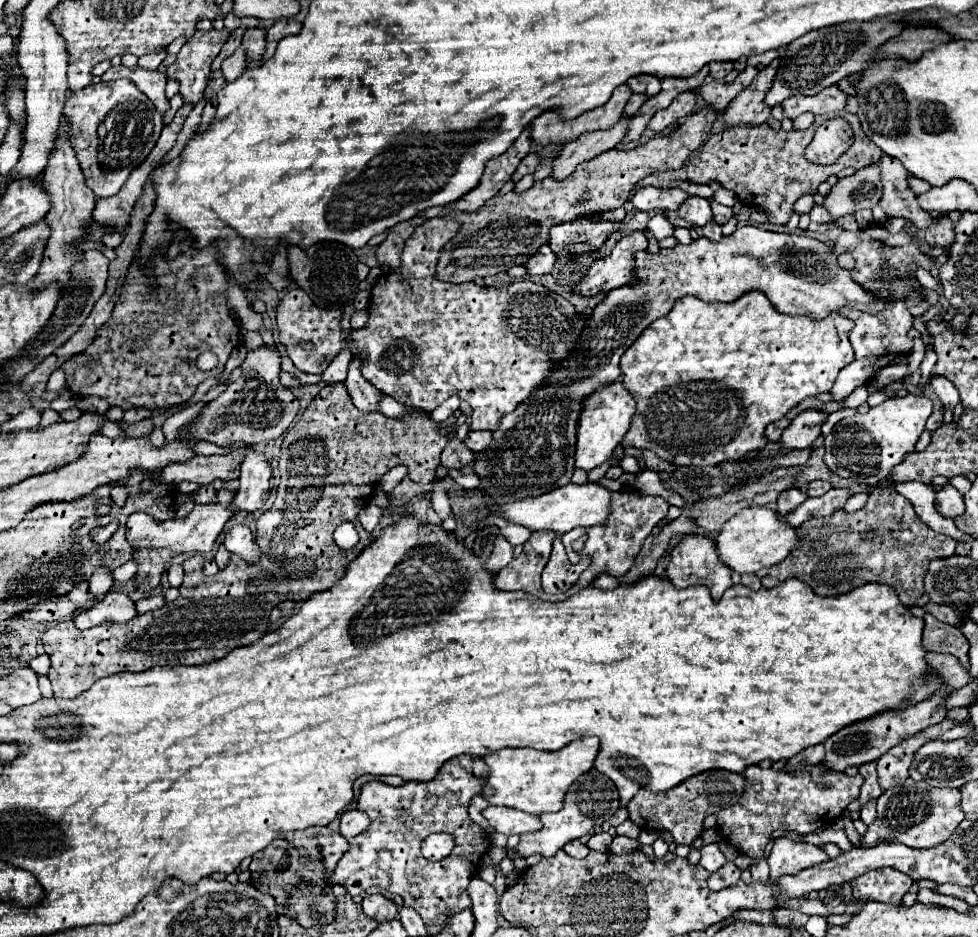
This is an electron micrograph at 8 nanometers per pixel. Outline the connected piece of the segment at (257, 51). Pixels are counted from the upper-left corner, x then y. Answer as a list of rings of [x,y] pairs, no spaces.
[[[258,27],[248,29],[246,35],[244,35],[244,39],[242,39],[242,45],[246,49],[248,63],[262,61],[264,59],[264,51],[266,51],[266,31],[262,31]]]

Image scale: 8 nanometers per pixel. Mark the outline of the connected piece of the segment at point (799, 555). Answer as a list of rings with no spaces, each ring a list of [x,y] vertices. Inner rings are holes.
[[[888,487],[874,489],[860,511],[836,511],[830,517],[814,517],[796,535],[800,539],[798,545],[780,565],[768,569],[762,577],[762,587],[772,589],[788,577],[796,577],[812,587],[816,595],[838,597],[866,583],[888,583],[906,607],[914,607],[924,593],[924,569],[928,569],[928,561],[952,555],[958,543],[924,525],[914,513],[912,503]],[[864,533],[872,533],[872,537],[864,539]]]

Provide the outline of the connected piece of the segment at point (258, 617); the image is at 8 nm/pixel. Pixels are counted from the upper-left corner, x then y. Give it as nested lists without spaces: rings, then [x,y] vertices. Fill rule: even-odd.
[[[200,555],[186,559],[182,567],[184,567],[184,583],[180,585],[178,599],[174,599],[172,603],[166,603],[158,611],[136,615],[128,623],[104,623],[88,631],[80,631],[72,619],[64,619],[52,625],[42,635],[44,649],[52,661],[48,679],[52,681],[52,689],[56,697],[74,699],[74,695],[80,695],[86,689],[90,689],[92,685],[90,661],[94,661],[96,655],[104,657],[108,653],[118,653],[118,651],[140,651],[148,657],[158,657],[160,665],[204,665],[204,663],[222,659],[232,649],[250,645],[258,641],[262,635],[266,635],[270,625],[270,611],[278,607],[282,601],[286,601],[286,591],[290,591],[290,579],[286,579],[286,573],[282,571],[280,565],[258,563],[258,567],[252,567],[252,565],[246,567],[242,561],[236,559],[236,555],[232,555],[230,565],[224,571],[218,571],[212,577],[204,577]]]

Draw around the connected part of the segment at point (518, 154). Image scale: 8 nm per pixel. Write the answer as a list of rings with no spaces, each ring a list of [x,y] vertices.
[[[526,127],[524,133],[510,145],[510,149],[502,155],[502,157],[496,157],[492,159],[488,165],[486,165],[486,171],[482,175],[482,181],[476,189],[472,189],[472,193],[464,195],[460,201],[452,203],[454,209],[460,209],[460,211],[476,211],[480,209],[490,197],[494,197],[500,187],[510,181],[512,173],[516,171],[518,163],[530,153],[532,149],[532,141],[528,141],[528,133],[530,129]]]

